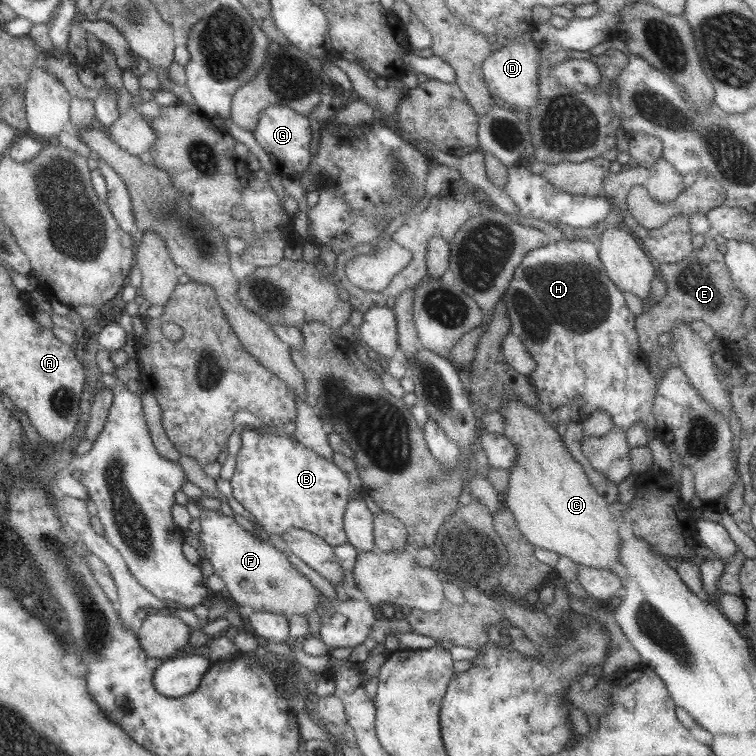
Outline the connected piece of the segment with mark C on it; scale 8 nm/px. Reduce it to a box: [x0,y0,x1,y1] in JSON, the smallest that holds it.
[500,397,621,572]

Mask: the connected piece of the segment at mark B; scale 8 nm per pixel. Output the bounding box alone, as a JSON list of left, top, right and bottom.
[229,430,350,546]

